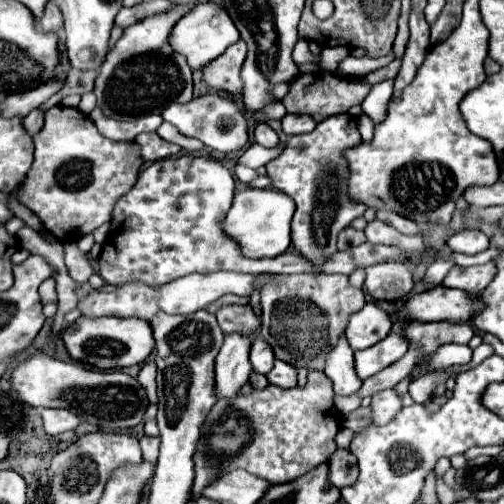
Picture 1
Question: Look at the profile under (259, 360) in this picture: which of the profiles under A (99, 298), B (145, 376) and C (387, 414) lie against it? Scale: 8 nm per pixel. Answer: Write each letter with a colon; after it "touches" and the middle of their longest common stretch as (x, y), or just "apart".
A: apart
B: apart
C: apart

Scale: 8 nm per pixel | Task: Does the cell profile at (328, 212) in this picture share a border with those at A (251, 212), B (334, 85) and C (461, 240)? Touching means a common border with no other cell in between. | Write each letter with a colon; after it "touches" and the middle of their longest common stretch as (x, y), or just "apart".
A: touches (294, 208)
B: touches (332, 114)
C: apart

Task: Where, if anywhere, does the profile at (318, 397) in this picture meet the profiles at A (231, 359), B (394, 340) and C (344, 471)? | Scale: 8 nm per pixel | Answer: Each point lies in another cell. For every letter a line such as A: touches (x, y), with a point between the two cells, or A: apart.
A: touches (229, 397)
B: apart
C: touches (330, 454)

